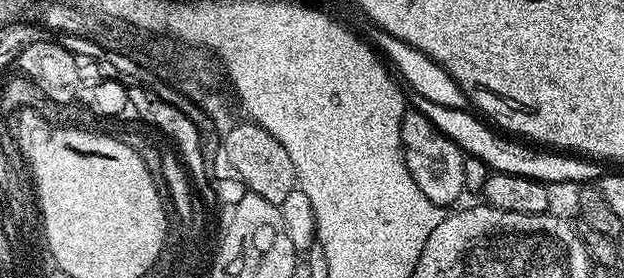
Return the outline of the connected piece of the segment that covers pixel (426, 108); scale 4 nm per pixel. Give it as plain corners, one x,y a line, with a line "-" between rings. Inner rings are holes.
412,91
408,93
407,100
412,111
427,117
442,134
451,138
451,142
455,142
455,146
459,146
466,156
479,158
493,172
526,176
532,180
540,180
546,185
568,180
576,184
588,184
596,181
602,175
603,169
600,168
602,165
596,159
593,161
584,160
581,156
560,156
559,153
553,152
557,150
538,150
528,143
518,142
516,139
494,130
480,115
474,114
472,111
453,109
451,106
439,106
438,103
431,102
430,99
423,98
421,94

